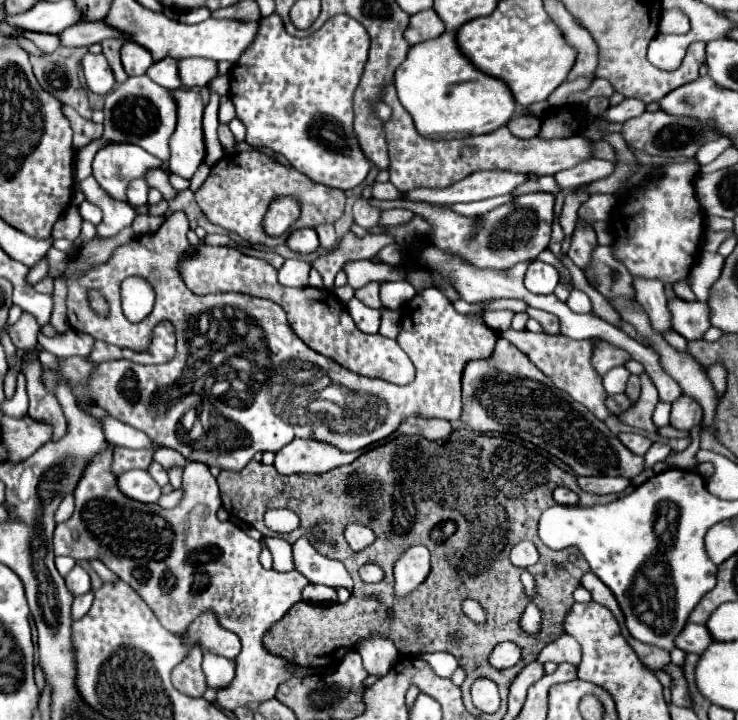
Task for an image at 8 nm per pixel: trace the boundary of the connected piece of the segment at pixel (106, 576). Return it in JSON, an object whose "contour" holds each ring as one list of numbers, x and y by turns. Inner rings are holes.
{"contour":[[91,560,89,562,92,569,97,572,104,582,114,583,118,579,118,577,99,560]]}

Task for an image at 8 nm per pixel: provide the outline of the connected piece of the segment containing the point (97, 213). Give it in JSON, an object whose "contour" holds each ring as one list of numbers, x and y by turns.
{"contour":[[82,202,80,204,80,214,82,214,84,220,90,220,96,226,102,222,102,210,92,202]]}

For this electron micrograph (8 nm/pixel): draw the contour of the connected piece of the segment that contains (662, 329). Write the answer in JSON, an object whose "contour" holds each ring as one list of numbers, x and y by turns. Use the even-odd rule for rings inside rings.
{"contour":[[634,280,636,288,636,300,644,308,644,312,650,318,652,330,664,336,666,332,672,330,670,322,670,310,664,294,664,284,660,280]]}

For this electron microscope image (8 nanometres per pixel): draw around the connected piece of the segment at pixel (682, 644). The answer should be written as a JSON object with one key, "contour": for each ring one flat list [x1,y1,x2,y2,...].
{"contour":[[686,624,682,634,676,638,676,646,680,650,694,652,694,654,702,654,712,642,714,638,710,636,708,628,702,624]]}

